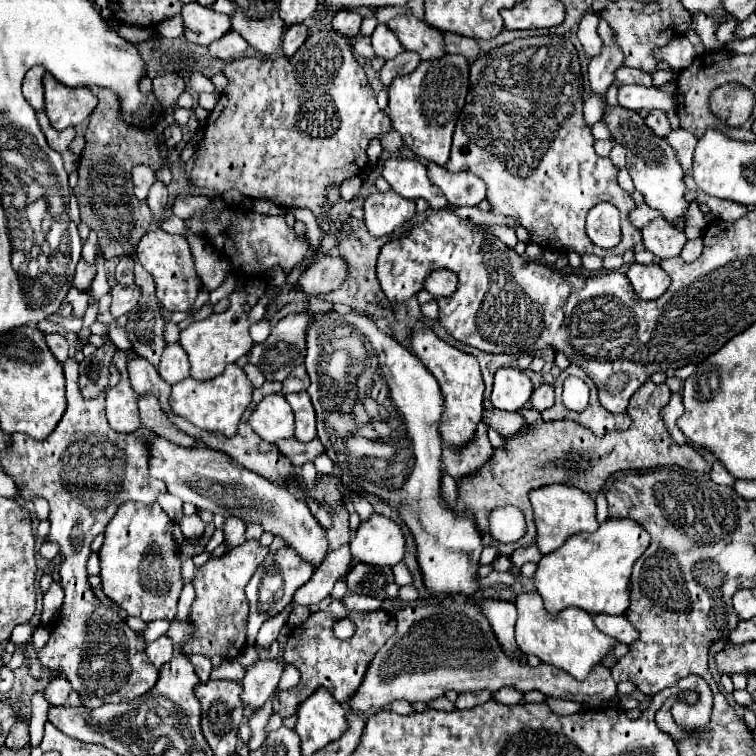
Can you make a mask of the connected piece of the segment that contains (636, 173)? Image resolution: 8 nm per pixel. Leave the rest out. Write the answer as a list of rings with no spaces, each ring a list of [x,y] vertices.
[[[604,102],[604,116],[602,116],[606,128],[612,134],[612,140],[616,140],[618,144],[622,144],[626,148],[626,166],[628,172],[634,180],[636,190],[640,190],[644,194],[644,200],[648,206],[658,208],[664,218],[676,226],[684,226],[684,212],[688,208],[686,200],[684,200],[684,172],[680,168],[680,164],[676,162],[674,150],[670,148],[670,144],[666,142],[666,138],[656,136],[654,132],[650,132],[650,128],[646,126],[644,118],[634,112],[634,110],[626,110],[622,106],[610,106],[608,102]]]

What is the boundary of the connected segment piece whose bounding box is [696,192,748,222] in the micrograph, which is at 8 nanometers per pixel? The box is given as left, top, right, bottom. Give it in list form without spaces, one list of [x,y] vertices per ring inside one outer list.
[[[698,192],[696,200],[700,204],[706,204],[714,218],[720,218],[720,220],[726,220],[726,222],[734,222],[734,220],[746,216],[746,212],[748,212],[748,208],[742,206],[742,204],[734,204],[730,200],[718,200],[718,198],[706,196],[704,192]]]

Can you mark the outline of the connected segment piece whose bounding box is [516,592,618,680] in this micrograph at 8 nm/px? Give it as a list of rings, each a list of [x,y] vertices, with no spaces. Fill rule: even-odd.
[[[520,594],[516,598],[518,606],[518,620],[516,620],[516,642],[524,654],[538,656],[544,664],[552,664],[560,670],[566,670],[570,676],[584,680],[594,666],[602,664],[604,656],[608,656],[618,640],[612,636],[606,636],[594,628],[592,616],[578,608],[566,608],[558,616],[550,618],[548,612],[544,610],[544,604],[540,602],[540,594]]]

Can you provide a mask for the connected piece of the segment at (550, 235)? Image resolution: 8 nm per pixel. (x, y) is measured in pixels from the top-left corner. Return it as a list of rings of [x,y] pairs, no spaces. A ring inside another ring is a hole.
[[[548,34],[514,40],[484,54],[470,68],[470,90],[454,130],[452,154],[446,168],[462,168],[480,176],[488,188],[486,200],[490,202],[490,212],[520,222],[530,232],[532,244],[558,254],[576,252],[578,256],[594,254],[600,258],[620,256],[636,244],[642,244],[640,230],[634,228],[628,218],[636,204],[632,196],[618,186],[616,166],[594,152],[594,136],[582,120],[582,90],[578,54],[566,36]],[[600,202],[612,202],[622,216],[622,242],[610,250],[592,244],[584,230],[590,208]]]

